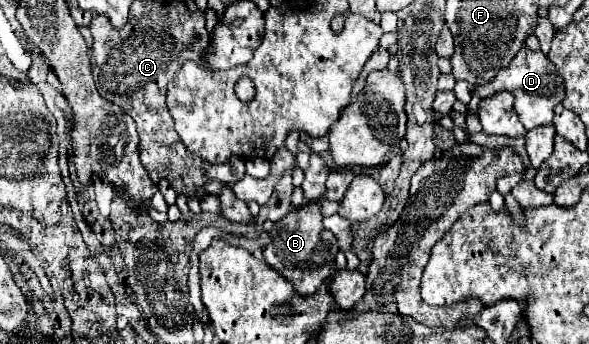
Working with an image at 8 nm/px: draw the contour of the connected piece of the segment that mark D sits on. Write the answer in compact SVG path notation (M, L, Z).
M527 47L523 51L519 51L509 66L502 69L489 85L475 87L475 93L479 97L485 97L485 95L499 93L503 89L507 89L515 95L515 111L517 111L521 123L525 125L525 129L533 129L539 125L553 125L553 107L565 99L563 77L558 75L556 67L541 51L531 51Z

